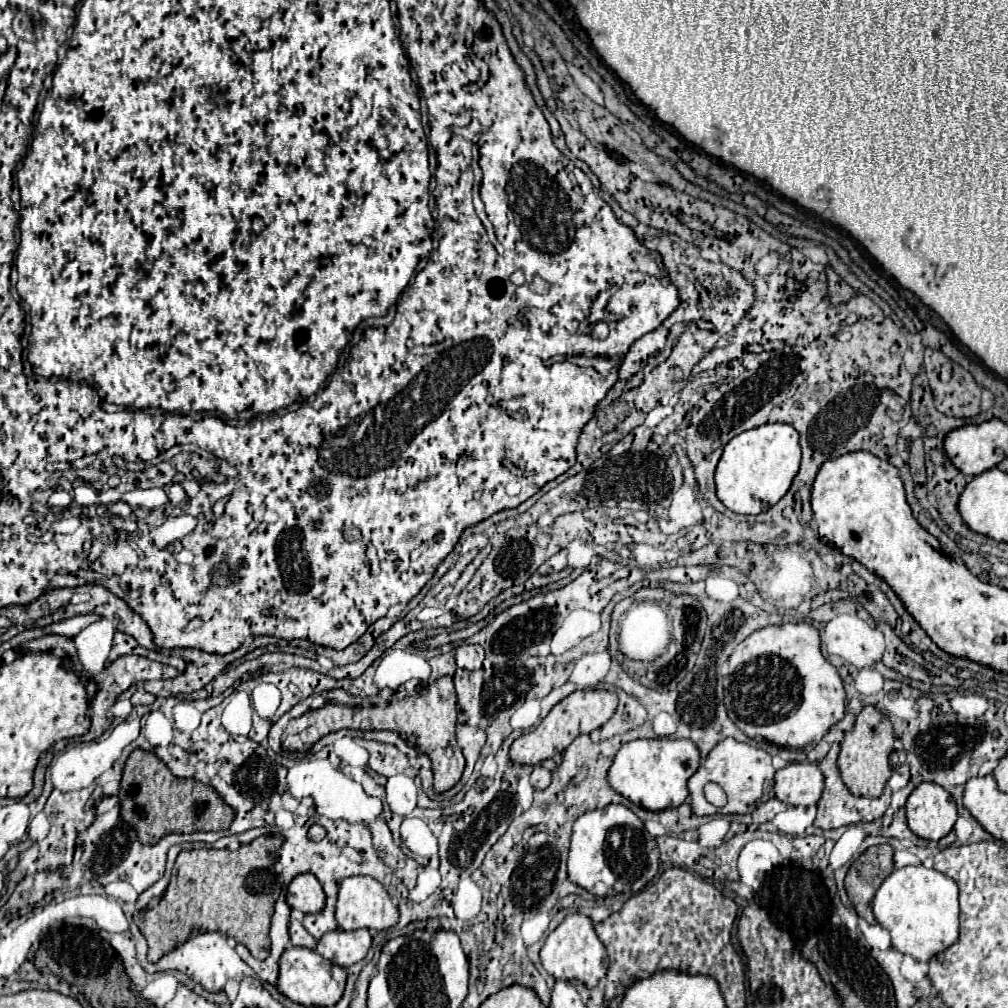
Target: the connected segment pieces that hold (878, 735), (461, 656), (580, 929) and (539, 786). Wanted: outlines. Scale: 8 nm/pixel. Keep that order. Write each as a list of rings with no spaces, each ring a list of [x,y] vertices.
[[[866,706],[856,722],[852,732],[846,732],[844,740],[842,740],[842,750],[838,756],[838,772],[842,782],[846,784],[846,788],[854,794],[854,796],[868,796],[868,798],[878,798],[888,782],[888,778],[892,776],[888,758],[894,744],[894,732],[892,732],[892,724],[890,720],[874,706]]]
[[[462,644],[456,648],[456,664],[464,670],[478,670],[482,668],[484,650],[478,644]]]
[[[572,914],[572,916],[568,916],[568,918],[546,938],[546,944],[542,946],[540,958],[542,958],[544,970],[546,970],[552,978],[566,980],[566,982],[578,980],[578,982],[582,982],[586,988],[598,986],[598,982],[600,982],[600,980],[606,976],[606,972],[608,972],[608,966],[606,966],[606,960],[608,960],[606,948],[604,948],[602,942],[598,940],[590,918],[588,918],[588,916],[582,916],[582,914]]]
[[[534,766],[532,774],[530,774],[530,782],[534,786],[534,790],[544,790],[550,786],[550,770],[546,770],[544,766]]]

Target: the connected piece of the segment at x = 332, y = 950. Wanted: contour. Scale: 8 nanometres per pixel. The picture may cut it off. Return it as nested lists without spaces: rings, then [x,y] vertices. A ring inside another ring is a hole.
[[[332,930],[318,940],[316,952],[322,958],[334,962],[336,966],[348,968],[366,958],[370,944],[372,936],[368,930],[354,930],[354,932]]]

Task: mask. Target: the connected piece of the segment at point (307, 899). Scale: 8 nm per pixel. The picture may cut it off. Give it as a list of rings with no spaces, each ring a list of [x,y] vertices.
[[[300,874],[292,880],[286,900],[288,900],[290,908],[296,908],[304,914],[316,914],[316,912],[324,910],[326,894],[324,894],[320,882],[316,880],[316,876]]]

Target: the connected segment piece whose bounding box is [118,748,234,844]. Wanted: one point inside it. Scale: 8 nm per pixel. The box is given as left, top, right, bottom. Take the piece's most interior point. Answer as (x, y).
(155, 803)

